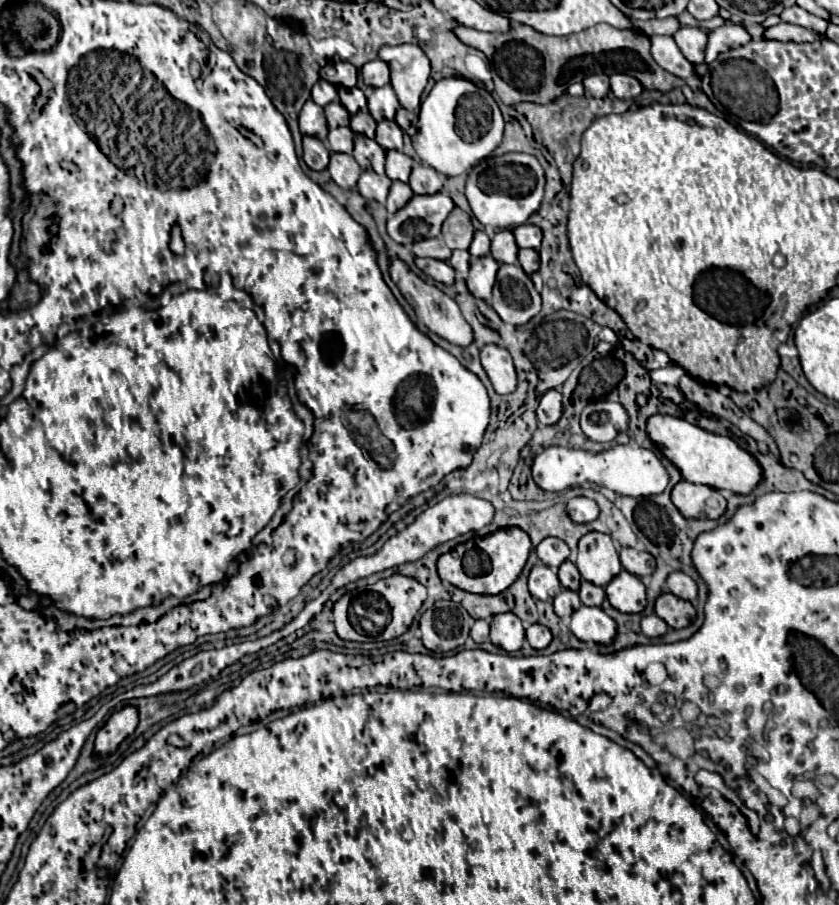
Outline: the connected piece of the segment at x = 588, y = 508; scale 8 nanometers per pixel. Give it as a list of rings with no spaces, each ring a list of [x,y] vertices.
[[[573,497],[567,503],[567,515],[575,523],[589,523],[589,521],[595,521],[599,517],[599,507],[597,507],[597,503],[593,499]]]

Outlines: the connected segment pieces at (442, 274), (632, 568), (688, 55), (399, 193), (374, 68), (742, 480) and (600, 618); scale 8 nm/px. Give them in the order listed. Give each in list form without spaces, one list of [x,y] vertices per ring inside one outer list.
[[[417,257],[417,259],[415,259],[415,265],[417,265],[427,277],[431,277],[433,281],[439,281],[439,283],[445,283],[445,285],[451,285],[451,283],[455,281],[455,271],[453,271],[451,265],[445,263],[445,261]]]
[[[623,547],[619,551],[619,559],[625,571],[643,577],[643,575],[651,575],[655,571],[655,557],[651,557],[651,553],[647,551],[637,551],[633,547]]]
[[[681,27],[675,35],[673,35],[677,47],[681,49],[681,53],[685,55],[685,59],[689,59],[691,63],[699,65],[705,61],[705,47],[707,47],[707,33],[699,27]]]
[[[395,181],[395,183],[391,185],[391,189],[389,189],[389,197],[387,197],[387,203],[385,203],[389,215],[393,215],[395,211],[399,211],[411,197],[413,197],[411,187],[409,187],[407,183]]]
[[[373,59],[365,63],[361,69],[361,75],[365,85],[371,85],[371,87],[383,87],[389,83],[389,67],[381,59]]]
[[[655,413],[647,419],[647,435],[659,447],[659,451],[679,469],[683,479],[695,485],[729,489],[733,493],[749,493],[763,479],[763,471],[755,457],[741,449],[731,437],[709,433],[685,419]]]
[[[581,605],[569,623],[571,631],[577,639],[593,645],[593,643],[611,643],[615,637],[615,621],[601,607]]]

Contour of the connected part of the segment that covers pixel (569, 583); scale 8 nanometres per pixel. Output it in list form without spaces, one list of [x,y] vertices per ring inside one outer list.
[[[567,559],[567,561],[563,561],[561,565],[559,565],[559,581],[561,581],[561,585],[563,587],[567,587],[567,589],[573,589],[573,591],[577,591],[579,589],[579,583],[581,583],[581,575],[579,575],[579,569]]]

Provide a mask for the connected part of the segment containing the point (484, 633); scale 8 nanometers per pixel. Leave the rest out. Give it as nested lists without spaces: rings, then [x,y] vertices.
[[[477,619],[471,627],[471,637],[475,643],[483,643],[489,639],[489,623],[483,619]]]

